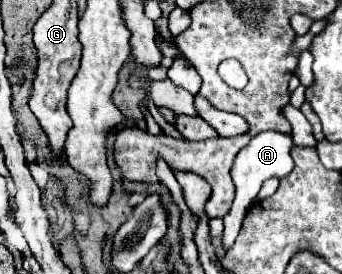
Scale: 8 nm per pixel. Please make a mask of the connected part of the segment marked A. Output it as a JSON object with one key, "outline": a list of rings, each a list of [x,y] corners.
{"outline":[[[267,130],[267,132],[259,132],[255,134],[249,144],[245,148],[241,148],[241,152],[237,154],[235,158],[235,164],[233,164],[233,170],[231,170],[231,176],[233,176],[233,182],[237,186],[237,196],[235,196],[235,202],[233,202],[233,208],[231,212],[223,218],[225,220],[225,230],[223,230],[223,246],[231,246],[231,242],[237,238],[239,230],[241,230],[241,224],[243,224],[243,218],[245,218],[245,212],[249,208],[249,202],[259,194],[259,188],[261,184],[271,178],[271,176],[277,176],[277,178],[283,178],[285,174],[291,172],[291,146],[293,146],[293,136],[291,134],[283,134],[283,132],[275,132],[275,130]]]}

